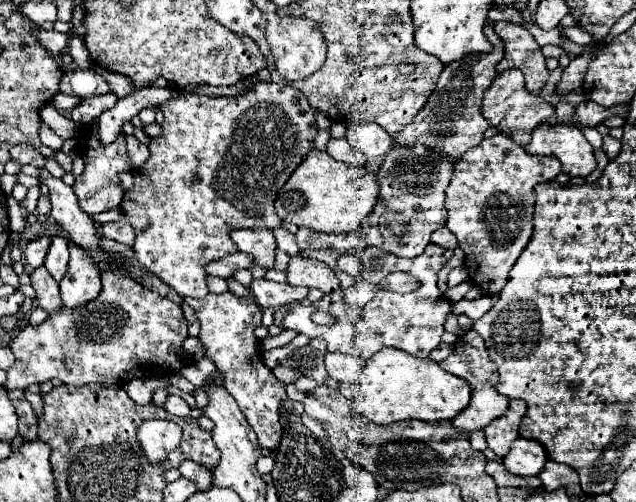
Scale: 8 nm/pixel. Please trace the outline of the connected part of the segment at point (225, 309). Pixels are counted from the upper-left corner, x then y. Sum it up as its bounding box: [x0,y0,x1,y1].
[184,291,286,451]

